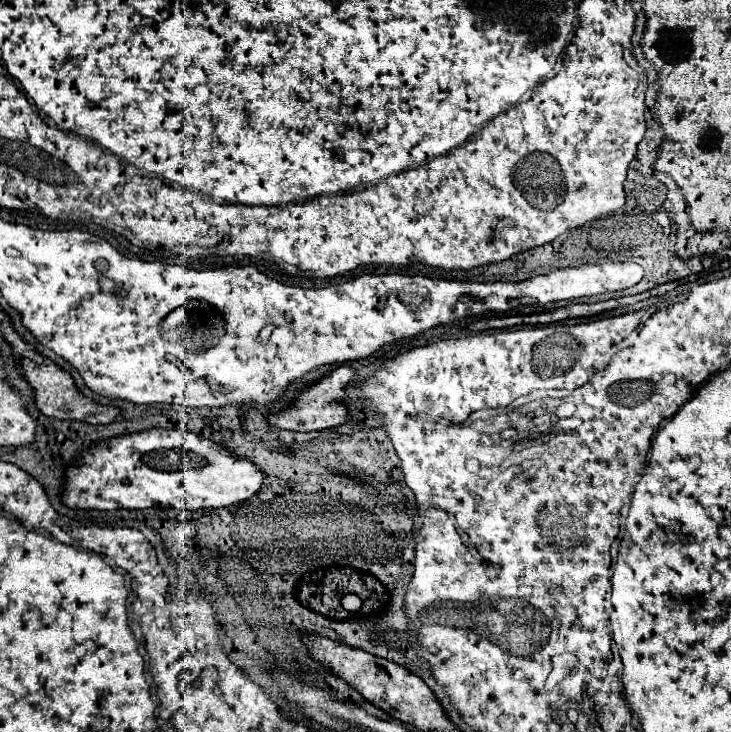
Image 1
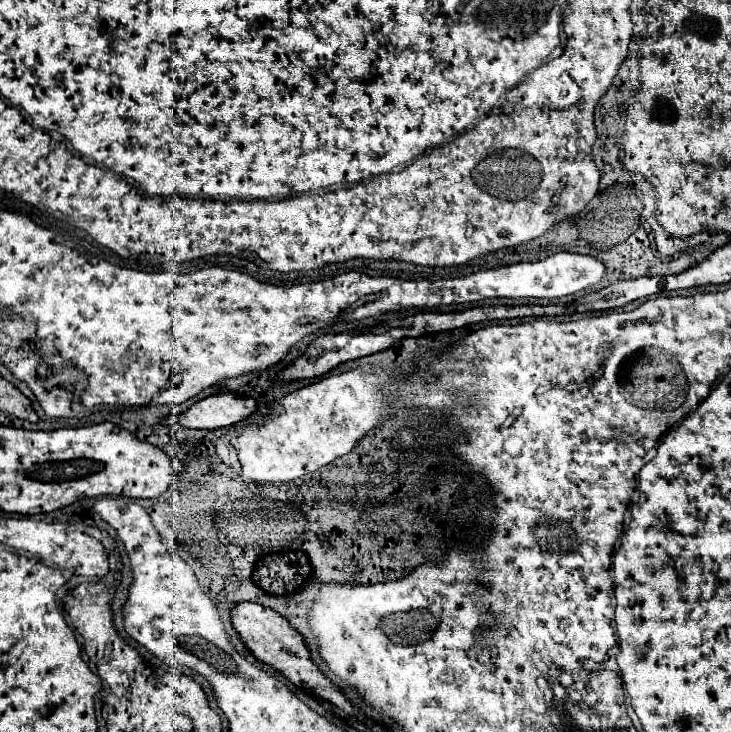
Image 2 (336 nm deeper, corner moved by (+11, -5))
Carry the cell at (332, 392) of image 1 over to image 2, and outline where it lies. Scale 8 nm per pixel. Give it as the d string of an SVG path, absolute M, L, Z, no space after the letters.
M220 392L212 394L204 400L198 400L186 412L178 416L168 416L164 424L182 426L182 428L222 428L236 424L250 416L256 410L256 400L250 396L242 396L236 392Z

